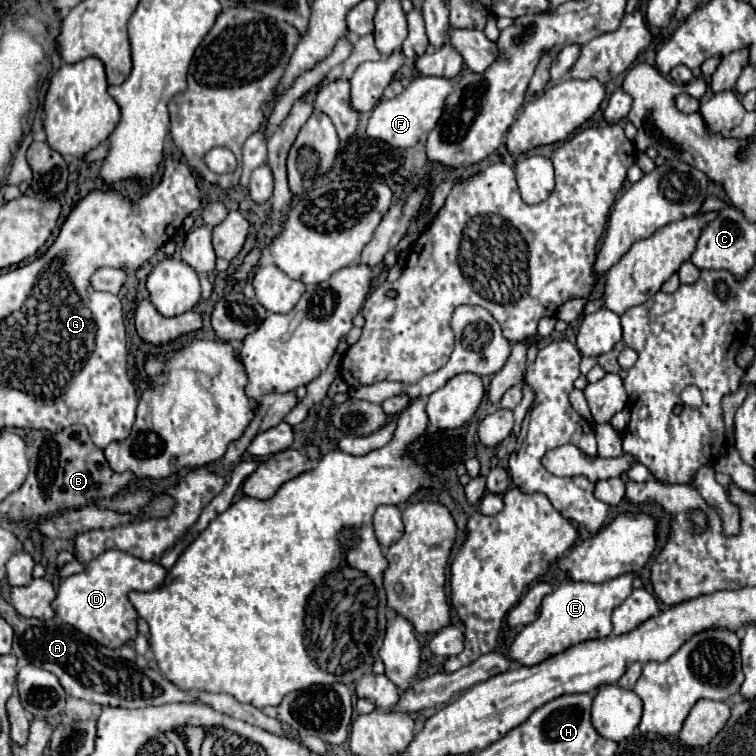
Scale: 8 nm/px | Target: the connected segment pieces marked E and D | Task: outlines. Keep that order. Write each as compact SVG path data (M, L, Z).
M634 572L622 574L614 580L600 582L600 584L576 582L570 578L562 580L560 586L542 600L538 618L532 624L524 626L524 630L512 642L510 646L512 660L524 666L534 666L584 640L606 638L612 632L612 622L610 622L612 610L620 606L626 596L630 596L632 580L634 580Z
M108 550L90 564L86 564L84 572L64 578L60 582L52 608L62 622L84 632L98 644L104 644L106 648L120 648L130 638L136 638L138 632L136 628L138 612L130 604L128 592L156 590L164 584L164 578L166 570L158 562L144 562L128 552Z

